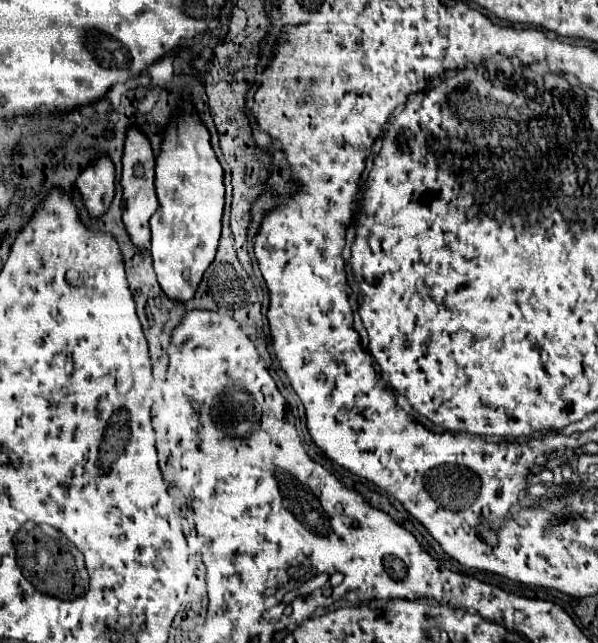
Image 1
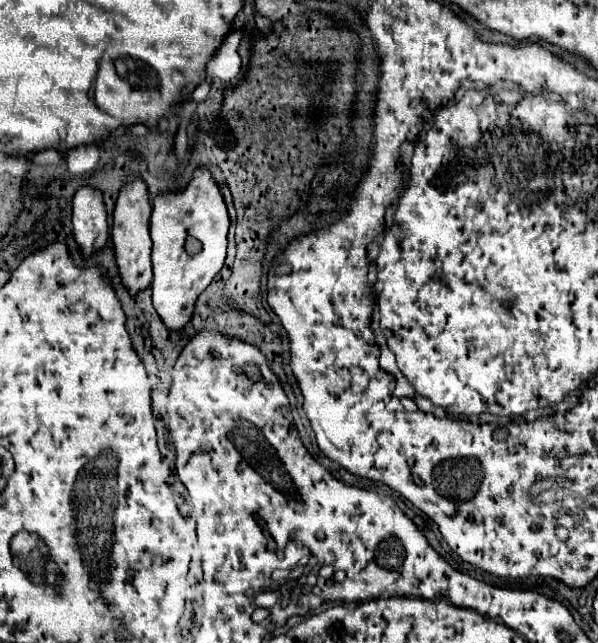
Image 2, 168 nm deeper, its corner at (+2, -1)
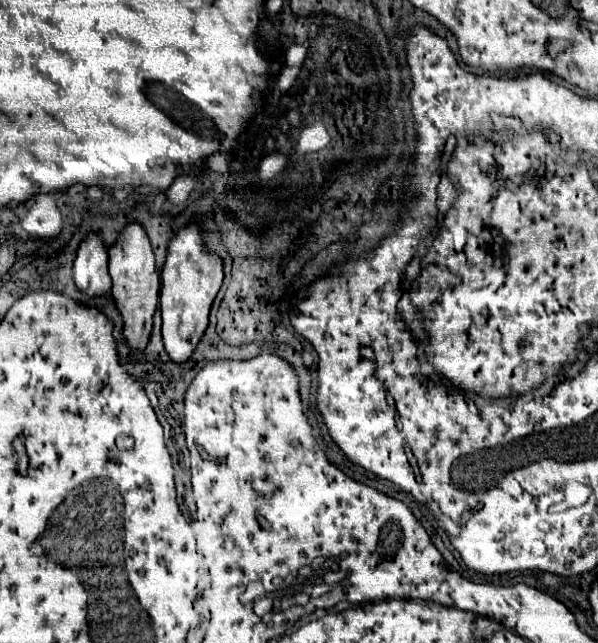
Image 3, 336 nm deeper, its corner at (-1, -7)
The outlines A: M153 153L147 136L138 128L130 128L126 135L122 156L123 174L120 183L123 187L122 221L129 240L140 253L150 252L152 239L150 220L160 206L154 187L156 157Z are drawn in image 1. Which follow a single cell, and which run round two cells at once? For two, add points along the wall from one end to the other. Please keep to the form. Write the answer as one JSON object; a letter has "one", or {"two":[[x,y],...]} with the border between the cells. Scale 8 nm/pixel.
{"A":"one"}

